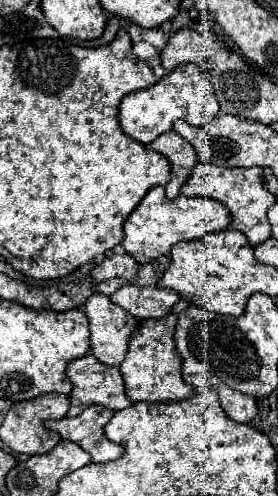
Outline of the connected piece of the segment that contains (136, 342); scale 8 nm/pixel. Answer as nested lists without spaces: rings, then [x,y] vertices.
[[[169,313],[163,319],[143,321],[139,325],[139,329],[133,333],[127,357],[121,363],[125,391],[133,403],[137,403],[137,401],[171,403],[171,401],[189,399],[191,395],[195,395],[195,387],[187,385],[181,377],[181,363],[183,361],[175,349],[175,343],[173,343],[175,323],[177,323],[177,317],[173,313]]]

